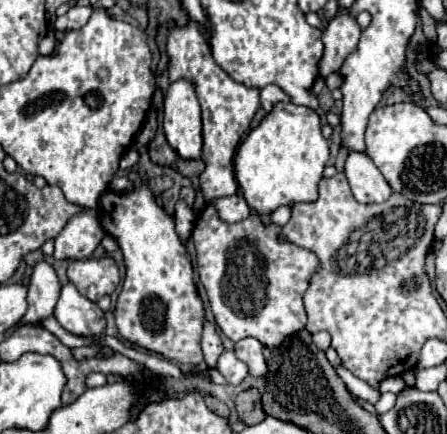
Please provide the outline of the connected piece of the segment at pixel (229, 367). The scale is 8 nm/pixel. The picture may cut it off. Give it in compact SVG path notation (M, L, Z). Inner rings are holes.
M225 350L219 360L217 360L217 366L215 366L227 380L227 384L241 384L243 378L247 376L247 364L243 364L233 350Z

